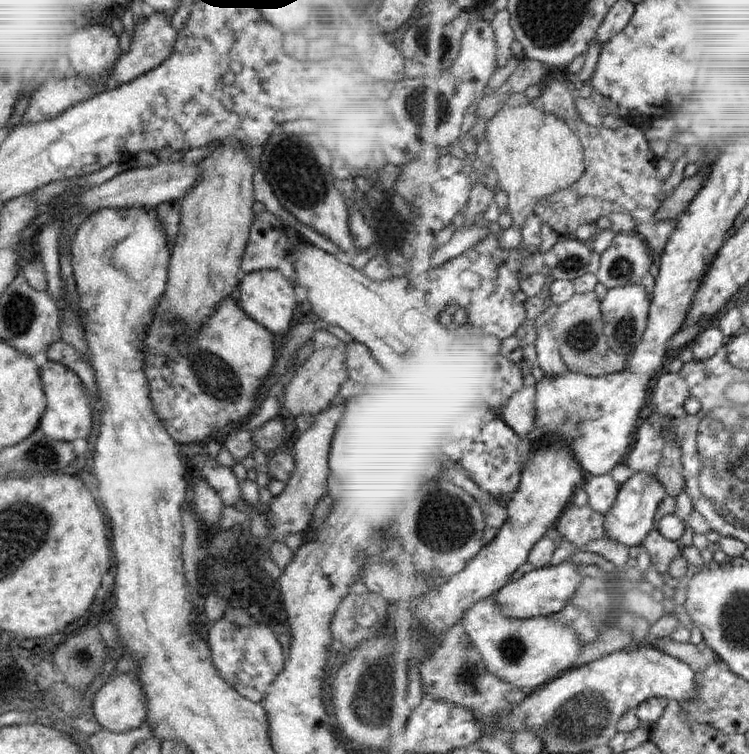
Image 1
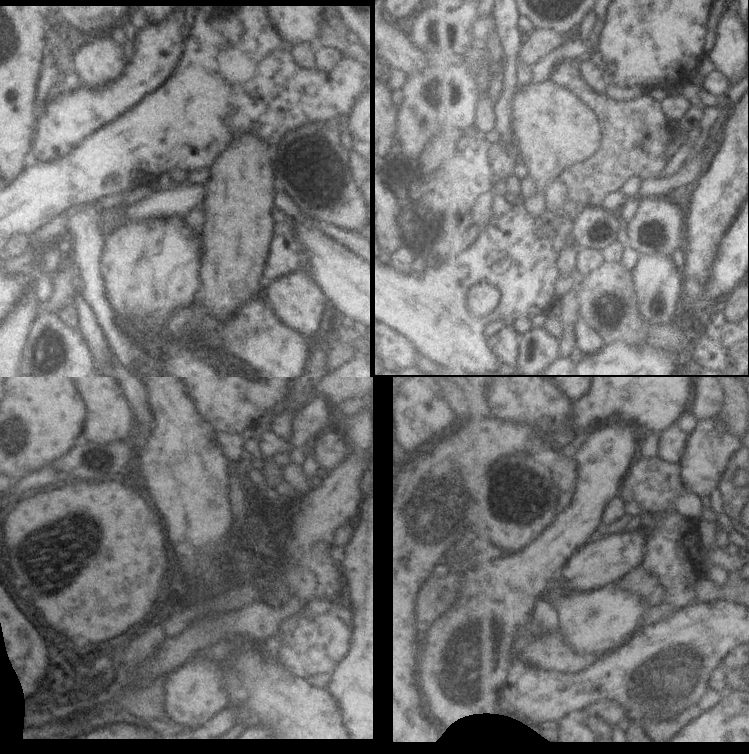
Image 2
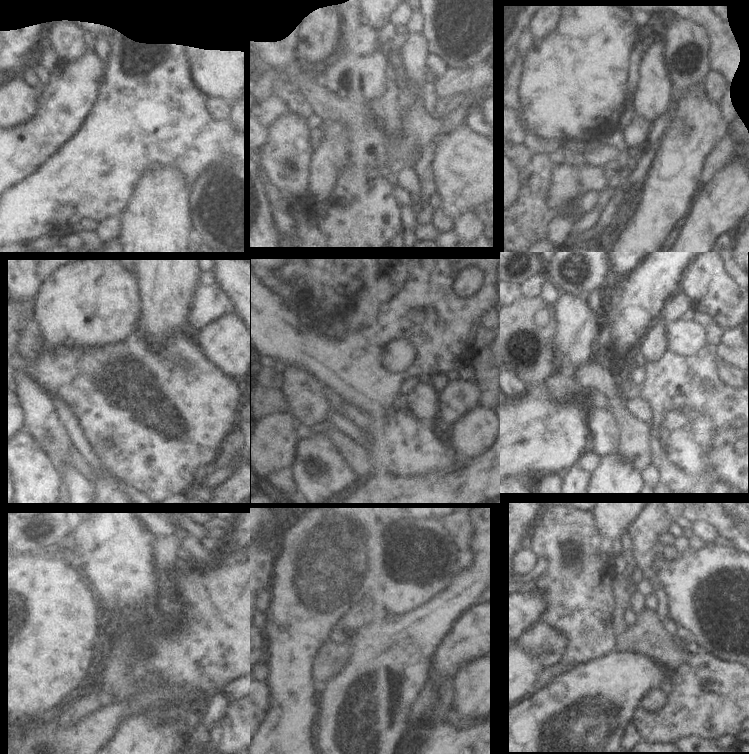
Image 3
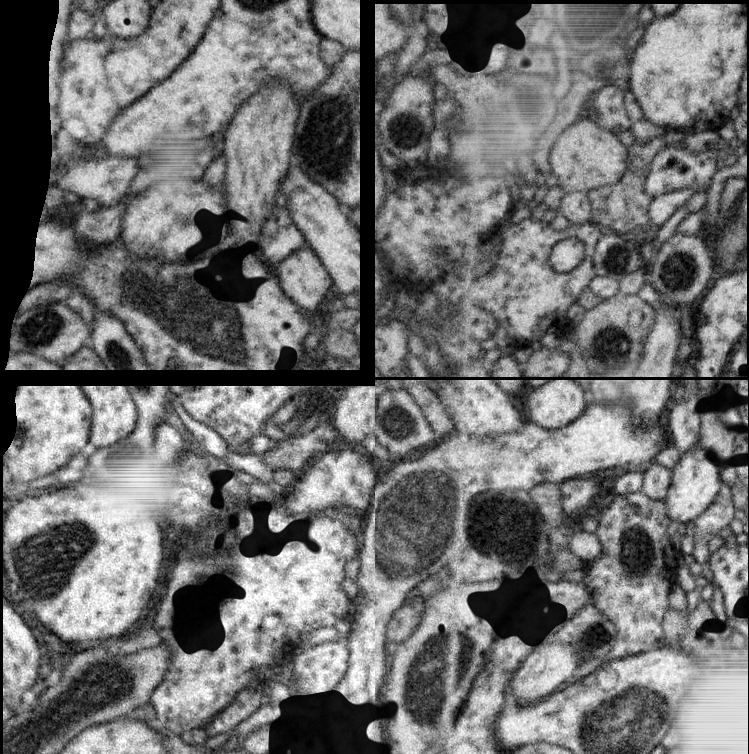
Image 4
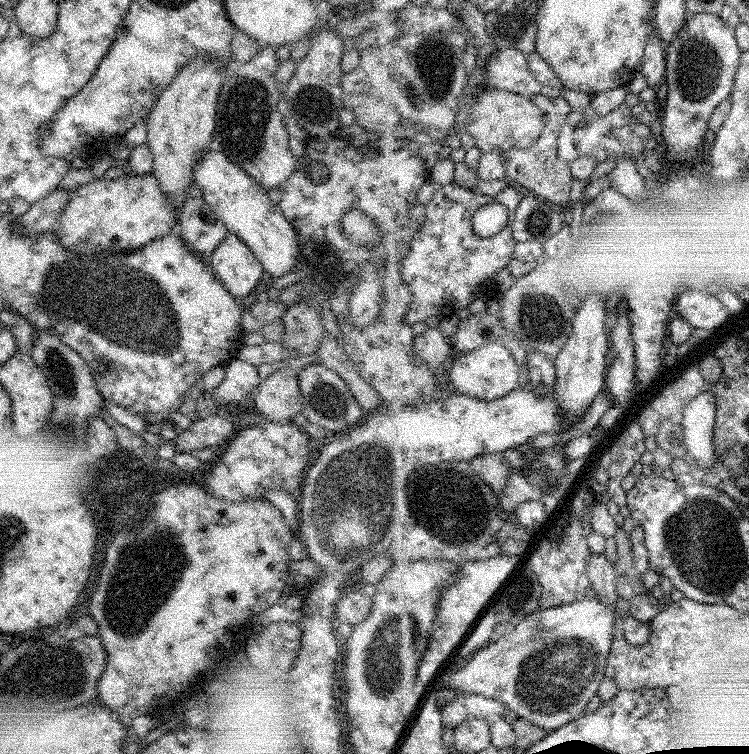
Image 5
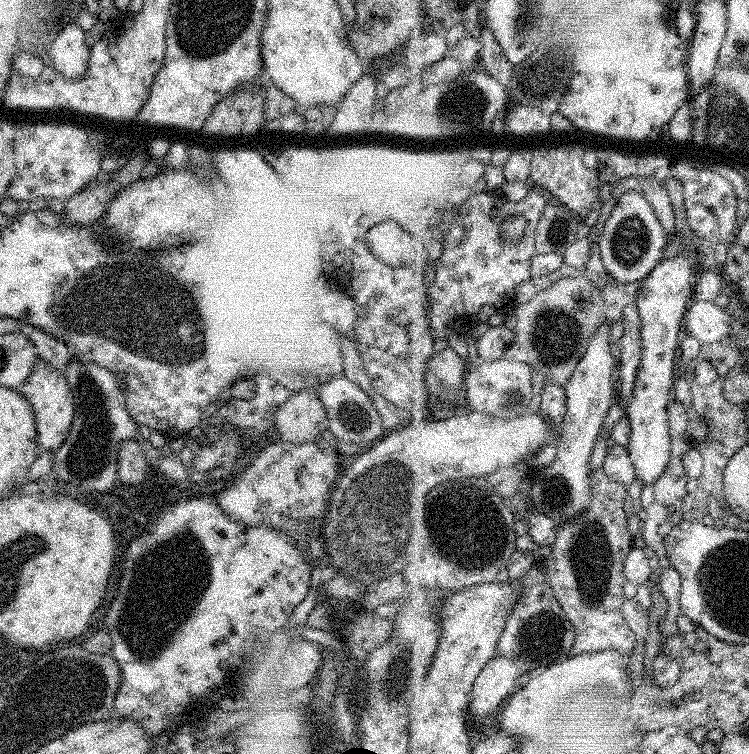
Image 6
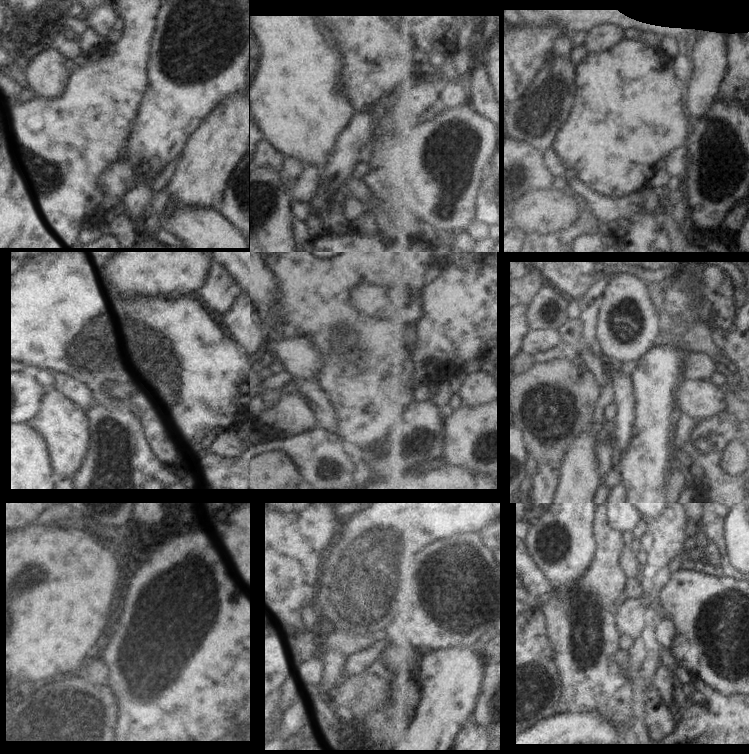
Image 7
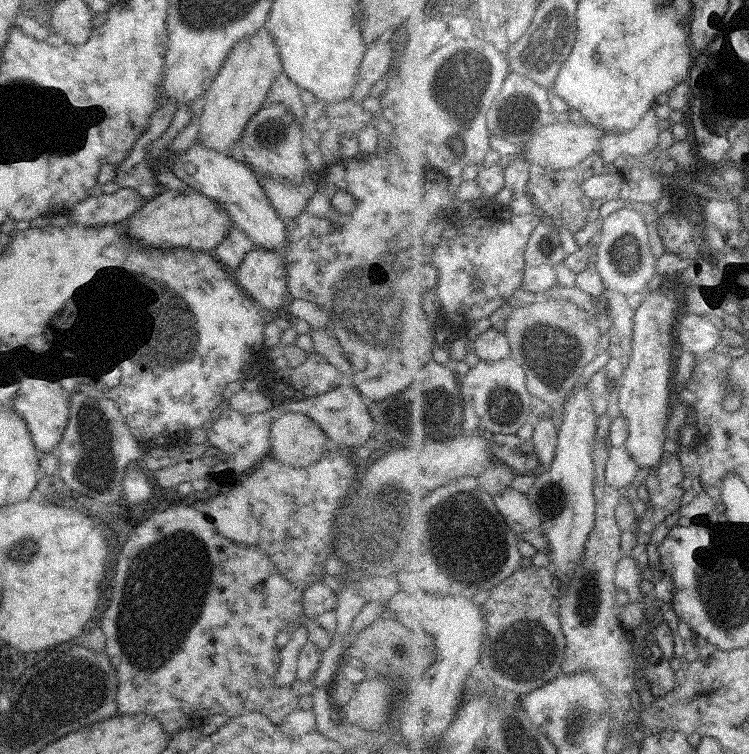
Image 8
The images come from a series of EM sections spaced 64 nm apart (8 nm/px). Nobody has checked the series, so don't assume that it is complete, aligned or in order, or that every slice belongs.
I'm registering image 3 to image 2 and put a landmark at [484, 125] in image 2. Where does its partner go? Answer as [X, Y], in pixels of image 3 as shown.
[397, 166]

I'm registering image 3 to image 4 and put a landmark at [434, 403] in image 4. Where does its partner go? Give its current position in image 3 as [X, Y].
[349, 442]

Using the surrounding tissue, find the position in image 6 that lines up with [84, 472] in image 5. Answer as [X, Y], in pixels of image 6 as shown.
[108, 488]

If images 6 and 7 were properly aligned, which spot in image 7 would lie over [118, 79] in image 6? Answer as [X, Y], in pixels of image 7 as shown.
[98, 104]

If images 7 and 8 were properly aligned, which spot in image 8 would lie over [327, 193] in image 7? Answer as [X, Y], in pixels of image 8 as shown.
[343, 124]

